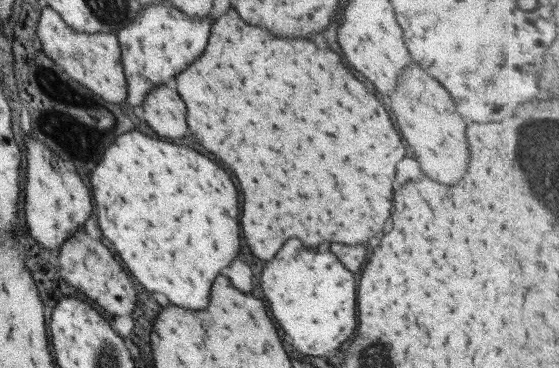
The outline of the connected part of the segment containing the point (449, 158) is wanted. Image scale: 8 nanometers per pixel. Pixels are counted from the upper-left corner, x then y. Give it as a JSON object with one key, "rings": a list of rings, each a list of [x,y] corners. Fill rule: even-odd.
{"rings":[[[410,63],[400,73],[400,82],[390,92],[390,108],[394,114],[394,124],[402,134],[404,142],[414,150],[414,156],[424,174],[442,184],[458,182],[464,176],[468,164],[468,148],[464,138],[464,122],[454,110],[450,94],[424,69]],[[404,94],[404,96],[394,96]]]}

